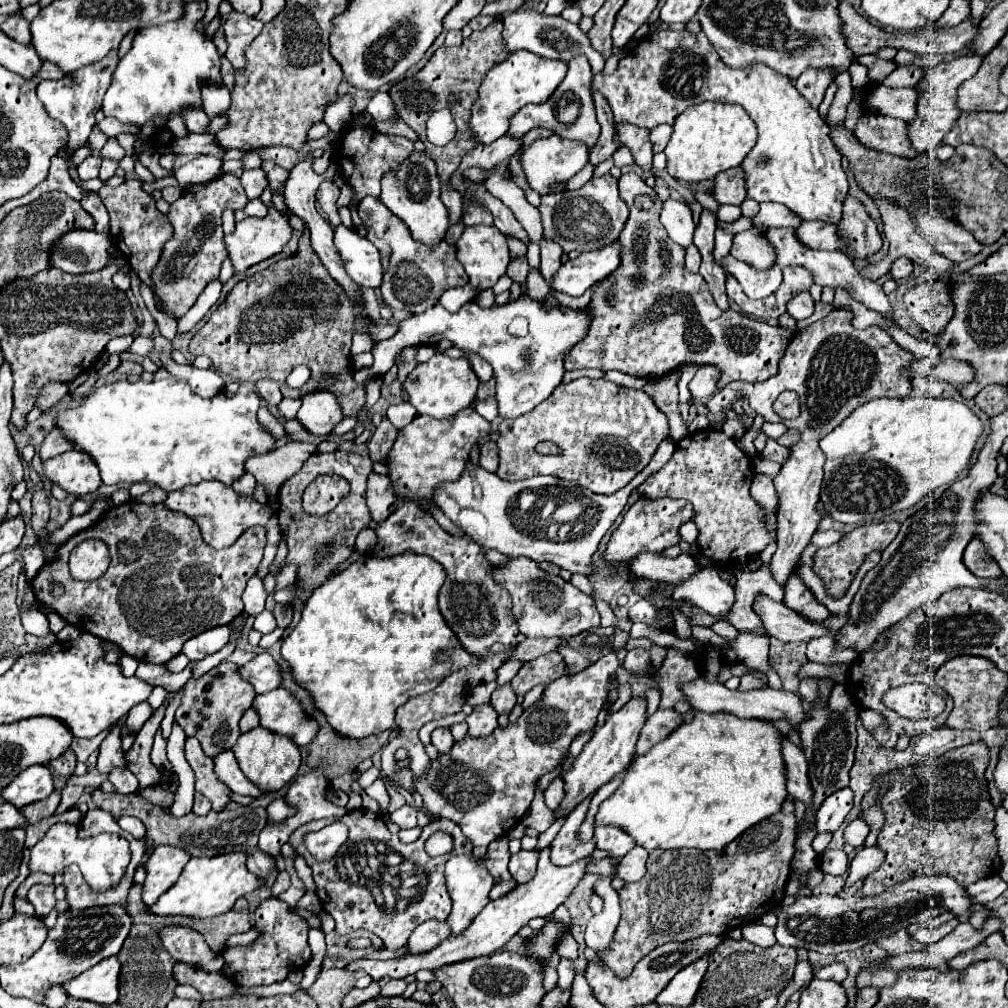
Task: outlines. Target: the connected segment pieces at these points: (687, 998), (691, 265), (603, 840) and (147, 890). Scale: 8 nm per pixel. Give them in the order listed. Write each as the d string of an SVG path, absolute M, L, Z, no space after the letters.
M706 953L704 957L700 957L700 961L680 969L680 973L676 973L676 977L664 989L664 993L660 993L656 997L656 1003L688 1007L694 1001L694 995L696 995L696 991L700 987L700 981L702 981L702 977L704 977L704 973L708 969L710 957L712 957L712 953Z
M692 245L690 249L686 249L686 269L692 273L697 273L699 271L701 263L701 255L699 250Z
M614 825L596 827L594 839L596 839L596 847L610 851L610 857L614 857L614 859L622 859L636 845L636 841L632 841L632 837L628 837L628 833L624 833L624 829L614 827Z
M160 845L154 849L154 853L146 861L146 881L144 881L144 893L142 899L146 905L152 905L152 901L158 901L162 893L166 893L172 883L180 877L184 865L190 861L190 855L184 853L184 849L176 849L172 845Z

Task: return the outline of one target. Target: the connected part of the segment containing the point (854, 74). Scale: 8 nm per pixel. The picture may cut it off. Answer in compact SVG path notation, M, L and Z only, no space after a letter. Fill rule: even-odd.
M854 61L854 63L850 65L848 73L850 73L850 77L852 77L852 87L866 87L866 85L868 85L868 69L866 69L862 63Z

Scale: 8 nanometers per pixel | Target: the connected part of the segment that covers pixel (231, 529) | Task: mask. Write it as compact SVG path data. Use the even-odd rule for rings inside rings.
M202 481L198 485L184 487L176 493L170 493L164 503L166 503L166 507L170 507L174 511L182 511L188 517L192 517L202 529L202 539L208 545L212 545L214 549L220 549L224 545L232 545L250 525L264 525L266 533L268 533L268 543L266 543L264 559L262 559L256 575L266 577L268 565L274 561L278 545L282 541L282 535L280 535L280 529L278 529L278 517L276 517L276 511L270 505L262 505L256 499L250 499L250 497L240 497L232 491L232 487L226 487L220 481Z

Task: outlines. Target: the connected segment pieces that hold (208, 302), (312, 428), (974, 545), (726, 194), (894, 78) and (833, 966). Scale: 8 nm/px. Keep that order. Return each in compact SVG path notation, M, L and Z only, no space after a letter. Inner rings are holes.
M220 279L208 283L206 289L200 293L196 305L194 305L184 317L178 319L178 331L190 331L190 329L216 305L216 301L218 301L218 297L220 297L220 291L222 291Z
M316 391L302 397L302 407L296 419L314 435L326 437L342 419L344 413L336 395L330 391Z
M974 537L964 551L964 565L978 577L1000 577L1002 571L992 561L992 555L986 551L986 545L980 543L980 537Z
M740 165L736 169L726 169L724 173L716 175L716 185L714 185L714 197L718 203L730 203L730 205L740 205L746 197L746 187L744 187L744 171Z
M904 65L904 67L896 67L884 81L882 85L886 87L898 87L898 85L912 85L916 87L924 77L924 69L918 65Z
M834 961L834 963L830 963L830 965L822 967L822 969L818 969L814 975L816 975L818 979L830 979L830 981L842 983L842 981L846 979L846 975L848 975L848 969L846 969L844 963Z

